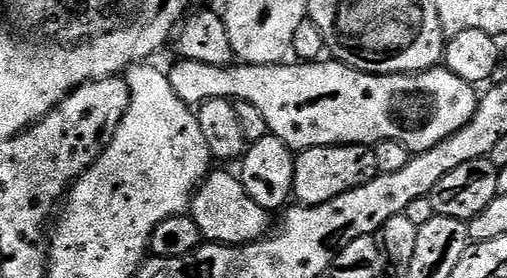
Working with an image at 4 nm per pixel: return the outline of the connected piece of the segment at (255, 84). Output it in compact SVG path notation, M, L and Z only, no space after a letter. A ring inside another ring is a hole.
M177 60L174 61L173 67L168 67L167 73L171 88L175 88L175 96L179 96L179 100L183 100L183 104L187 104L191 108L199 107L212 98L227 98L236 100L237 102L255 104L255 109L261 113L263 120L267 120L269 133L274 134L279 140L283 140L283 144L287 144L289 149L294 152L309 150L312 146L373 146L379 142L398 142L399 144L403 144L403 148L409 150L410 155L422 154L431 148L435 148L435 144L447 140L447 136L459 132L459 128L463 128L468 124L471 116L475 116L475 112L477 111L479 94L478 91L473 91L476 90L474 83L467 80L459 80L459 76L455 76L455 72L444 68L424 70L418 74L368 74L362 70L344 66L336 60L325 61L318 60L315 62L293 64L297 66L289 66L290 64L278 64L275 66L246 66L244 64L215 66L213 64L199 64L195 60Z

